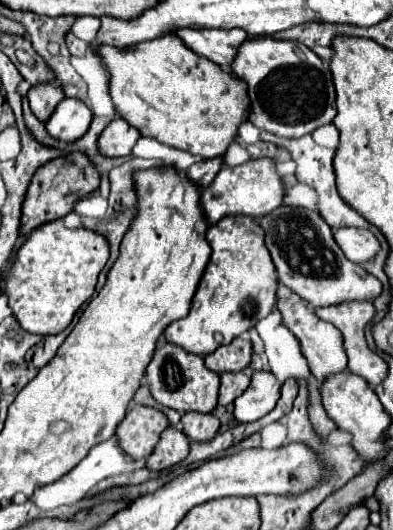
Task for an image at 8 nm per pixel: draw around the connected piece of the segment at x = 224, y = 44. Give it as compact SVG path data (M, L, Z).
M180 28L176 30L176 34L188 44L192 52L208 58L218 66L228 66L234 60L240 44L248 36L244 30L192 30L192 28Z

